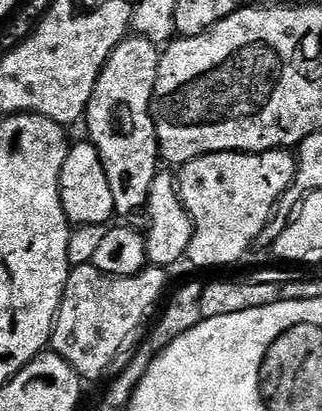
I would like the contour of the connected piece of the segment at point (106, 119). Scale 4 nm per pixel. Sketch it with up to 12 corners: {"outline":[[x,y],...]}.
{"outline":[[124,38],[87,105],[115,212],[161,173],[151,118],[160,47]]}

